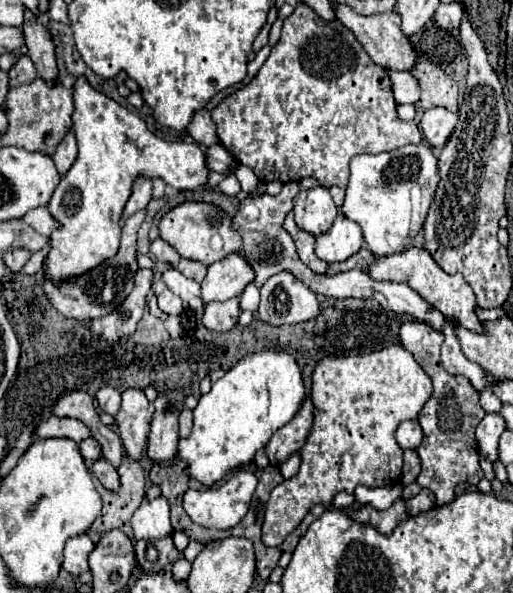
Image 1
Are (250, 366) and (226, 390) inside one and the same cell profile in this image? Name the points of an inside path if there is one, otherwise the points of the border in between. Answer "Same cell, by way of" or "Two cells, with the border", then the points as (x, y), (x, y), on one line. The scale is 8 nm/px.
Same cell, by way of (237, 395)

